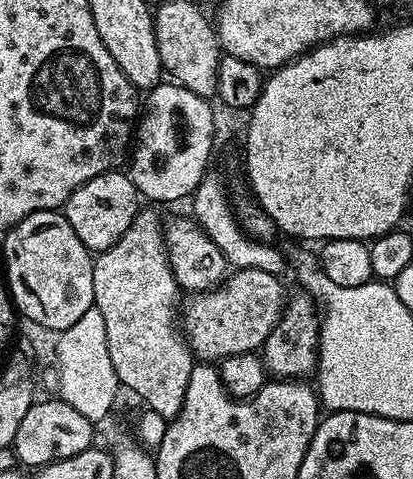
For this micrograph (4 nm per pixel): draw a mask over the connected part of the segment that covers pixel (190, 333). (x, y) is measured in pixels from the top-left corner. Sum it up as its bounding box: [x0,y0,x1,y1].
[180,269,288,363]

